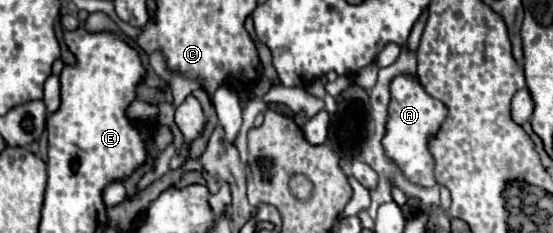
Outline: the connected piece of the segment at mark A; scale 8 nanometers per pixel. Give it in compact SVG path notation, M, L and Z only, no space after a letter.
M409 77L393 79L389 121L387 121L387 133L383 139L383 147L385 147L387 157L391 157L401 167L405 177L417 185L423 185L423 187L435 185L433 157L427 149L427 141L433 133L437 133L445 115L447 115L447 107L439 99L425 93L425 89L417 81L409 79Z

